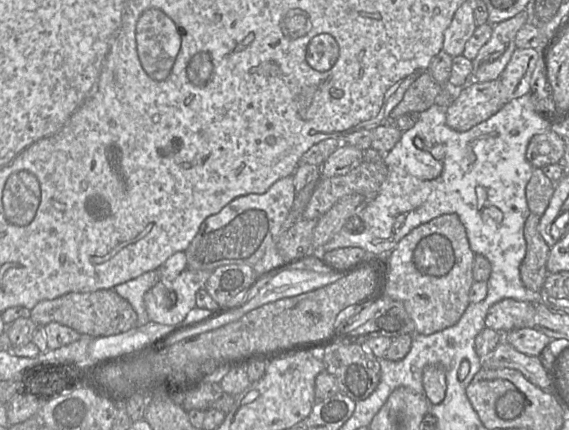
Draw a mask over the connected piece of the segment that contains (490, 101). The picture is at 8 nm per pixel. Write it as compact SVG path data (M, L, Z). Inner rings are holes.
M499 79L470 81L458 89L446 108L446 124L455 131L468 131L498 112L507 102Z

